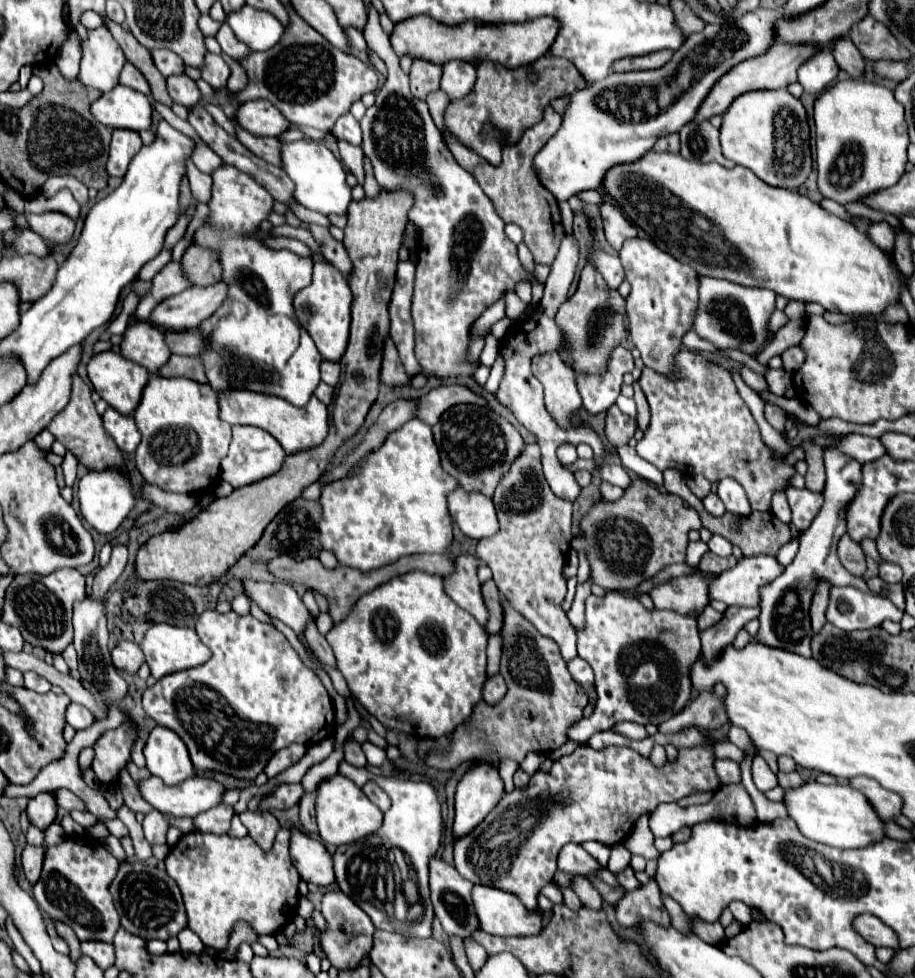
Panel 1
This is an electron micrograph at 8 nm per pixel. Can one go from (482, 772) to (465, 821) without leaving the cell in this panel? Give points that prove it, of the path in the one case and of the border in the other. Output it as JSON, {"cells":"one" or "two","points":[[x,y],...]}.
{"cells":"one","points":[[474,797]]}

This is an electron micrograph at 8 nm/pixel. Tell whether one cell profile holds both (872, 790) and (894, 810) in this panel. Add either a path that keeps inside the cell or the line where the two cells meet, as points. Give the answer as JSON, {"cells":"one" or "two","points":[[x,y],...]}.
{"cells":"one","points":[[893,810]]}

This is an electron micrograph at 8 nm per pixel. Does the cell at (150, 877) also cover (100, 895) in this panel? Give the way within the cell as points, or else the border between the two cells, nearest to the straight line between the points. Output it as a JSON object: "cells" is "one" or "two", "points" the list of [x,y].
{"cells":"two","points":[[121,863],[116,877],[109,887],[121,925]]}

